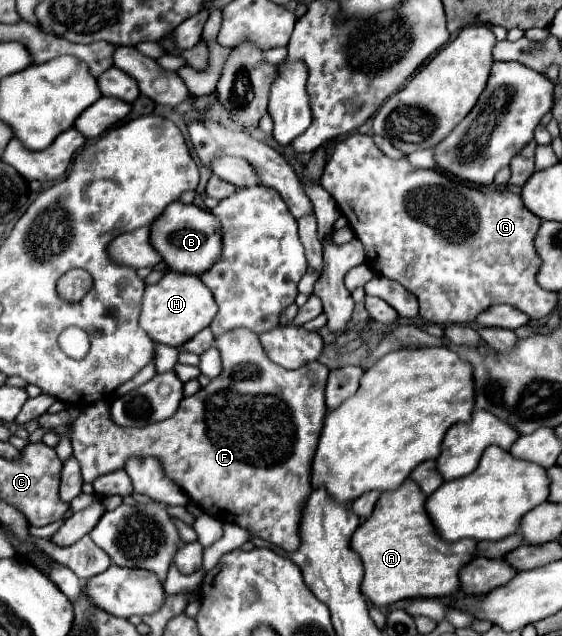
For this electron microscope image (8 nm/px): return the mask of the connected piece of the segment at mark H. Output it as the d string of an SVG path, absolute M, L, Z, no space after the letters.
M167 271L159 283L145 287L139 325L147 331L147 335L155 343L181 347L201 329L209 327L215 315L217 315L217 303L213 299L213 293L203 285L203 281L197 275Z

